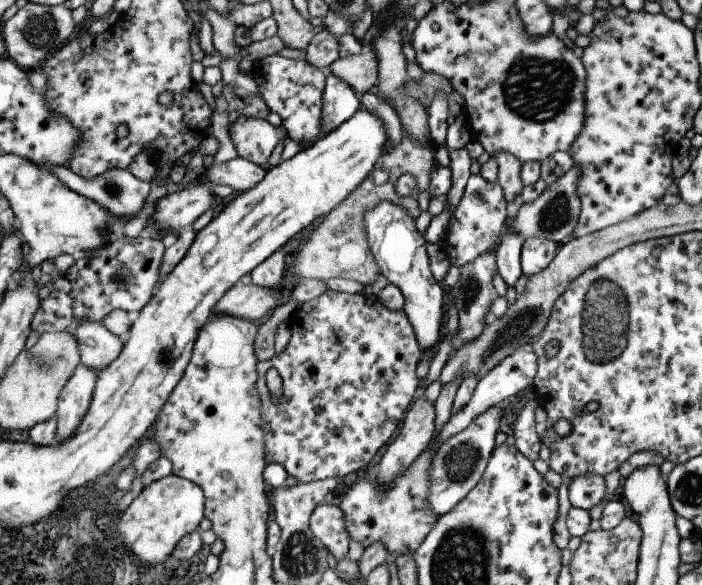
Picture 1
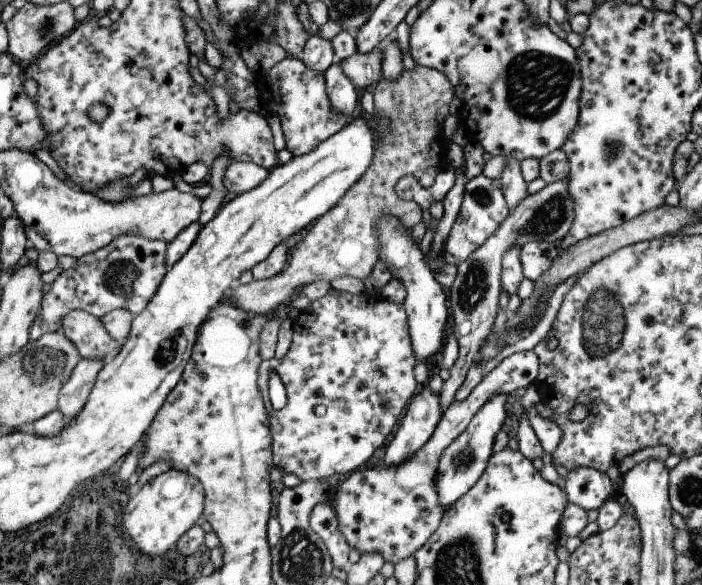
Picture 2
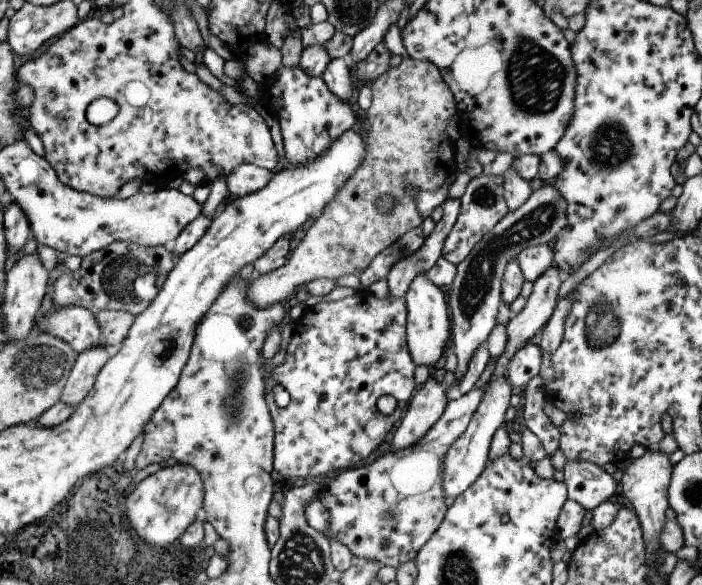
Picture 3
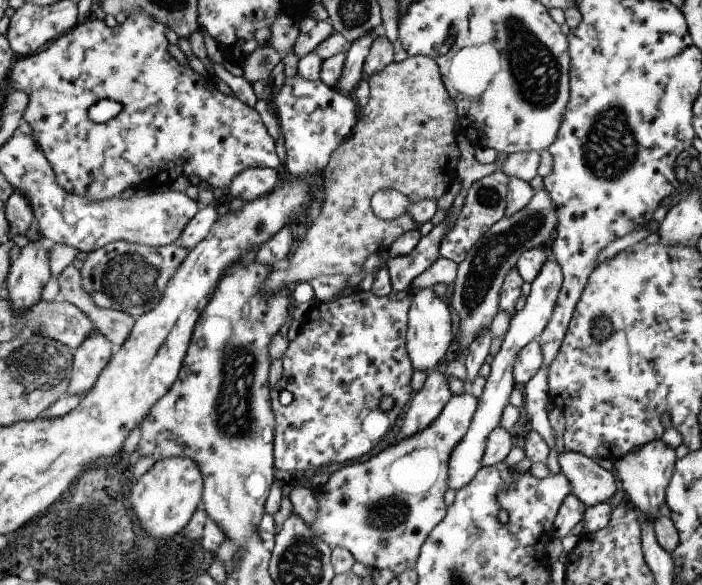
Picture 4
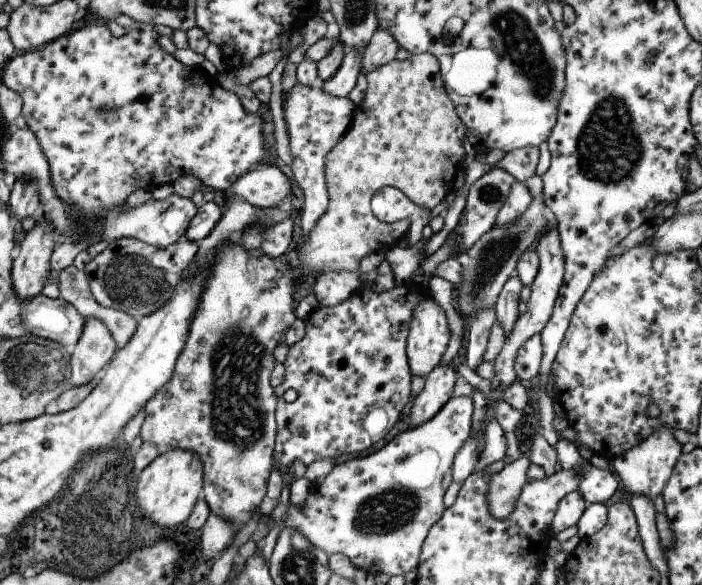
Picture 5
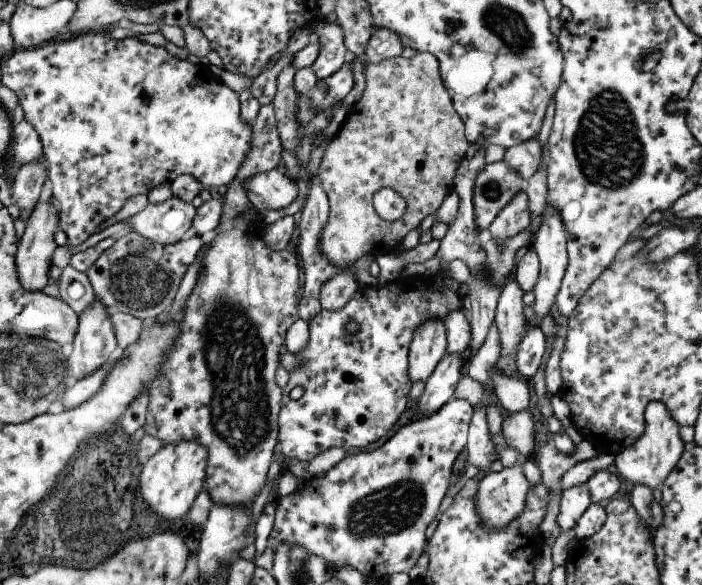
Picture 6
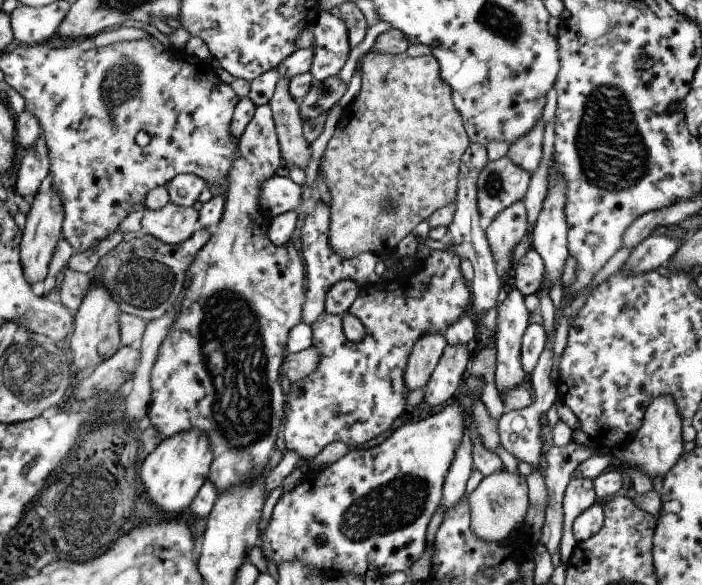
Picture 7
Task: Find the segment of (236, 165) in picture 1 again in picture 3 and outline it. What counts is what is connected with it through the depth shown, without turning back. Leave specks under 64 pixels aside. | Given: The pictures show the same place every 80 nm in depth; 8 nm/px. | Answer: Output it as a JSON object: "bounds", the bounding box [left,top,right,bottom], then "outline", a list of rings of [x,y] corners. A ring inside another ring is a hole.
{"bounds":[226,163,272,196],"outline":[[[243,163],[237,165],[227,176],[226,189],[233,196],[247,196],[257,192],[271,180],[272,173],[270,170]]]}

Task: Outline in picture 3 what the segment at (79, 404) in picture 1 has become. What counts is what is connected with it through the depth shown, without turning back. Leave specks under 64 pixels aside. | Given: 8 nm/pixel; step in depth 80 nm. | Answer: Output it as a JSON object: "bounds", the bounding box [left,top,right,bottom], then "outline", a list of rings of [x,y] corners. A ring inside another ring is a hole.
{"bounds":[59,343,112,410],"outline":[[[105,343],[78,352],[63,385],[59,401],[72,406],[73,410],[87,396],[95,382],[96,374],[107,362],[111,353],[112,349]]]}

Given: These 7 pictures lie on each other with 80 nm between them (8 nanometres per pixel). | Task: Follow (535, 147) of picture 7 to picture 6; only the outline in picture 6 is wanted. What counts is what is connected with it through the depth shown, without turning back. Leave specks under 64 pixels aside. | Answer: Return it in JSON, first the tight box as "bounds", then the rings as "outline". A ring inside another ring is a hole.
{"bounds":[503,137,542,181],"outline":[[[531,137],[528,141],[521,141],[506,149],[503,160],[526,181],[540,166],[541,158],[542,148],[539,141]]]}

